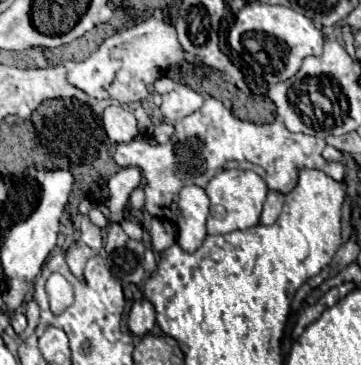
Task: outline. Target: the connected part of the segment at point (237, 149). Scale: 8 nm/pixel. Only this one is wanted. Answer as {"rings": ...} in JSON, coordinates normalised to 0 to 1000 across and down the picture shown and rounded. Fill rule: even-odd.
{"rings":[[[576,266],[554,304],[532,310],[488,337],[488,364],[460,397],[416,397],[399,381],[366,381],[360,392],[332,392],[316,419],[316,441],[332,458],[388,458],[410,496],[404,518],[404,578],[432,595],[449,567],[465,567],[493,534],[510,501],[571,512],[576,496],[615,468],[632,441],[693,441],[731,458],[737,496],[748,518],[776,529],[803,529],[820,512],[825,463],[892,463],[920,490],[953,490],[953,452],[909,447],[892,436],[892,408],[903,403],[898,381],[875,381],[842,364],[803,364],[776,326],[748,342],[709,342],[693,332],[665,332],[643,315],[615,277]],[[554,315],[554,321],[548,321]]]}

